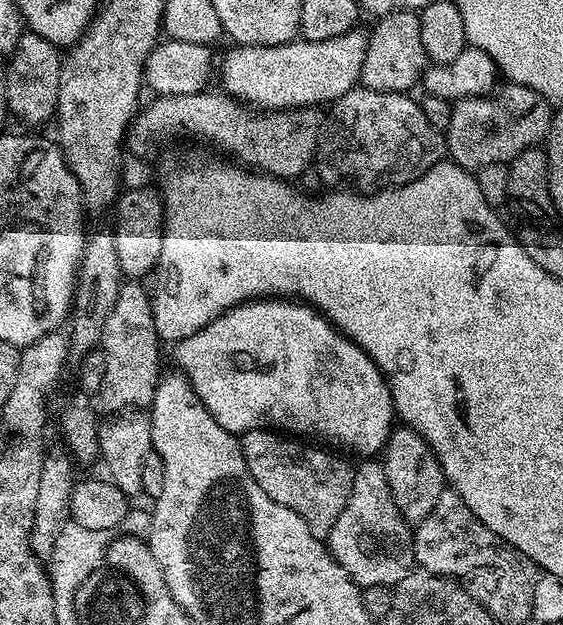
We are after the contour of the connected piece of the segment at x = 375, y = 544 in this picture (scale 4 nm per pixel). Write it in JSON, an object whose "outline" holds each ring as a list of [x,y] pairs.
{"outline":[[[363,461],[353,471],[353,489],[341,517],[326,537],[331,556],[345,569],[345,573],[361,589],[369,585],[394,588],[416,566],[415,536],[412,524],[405,522],[403,514],[393,501],[389,477],[385,477],[382,462]]]}

